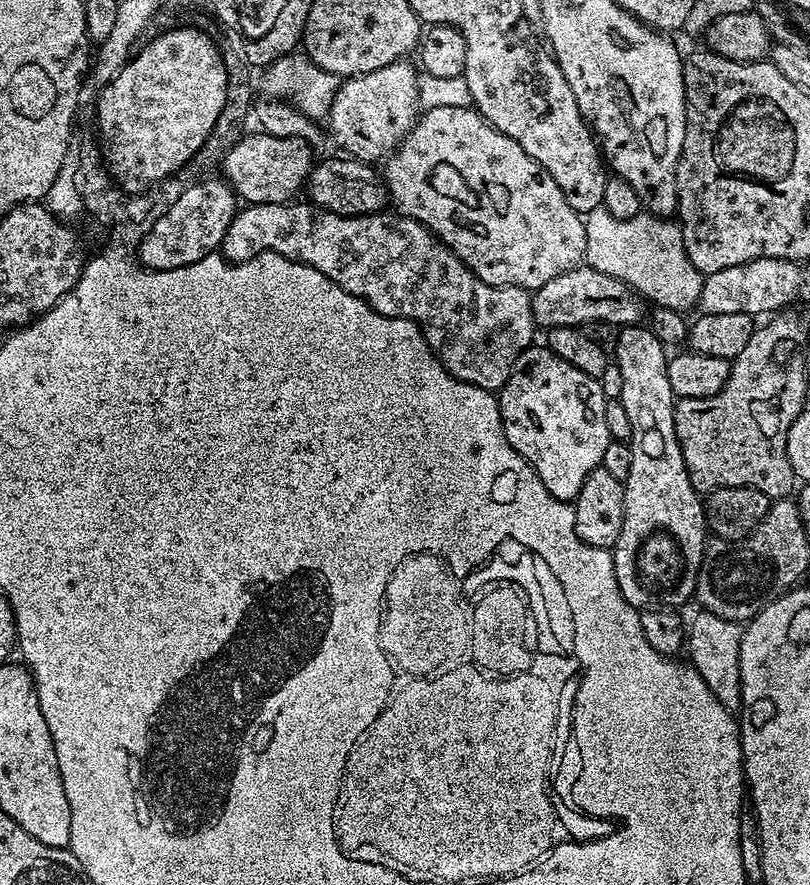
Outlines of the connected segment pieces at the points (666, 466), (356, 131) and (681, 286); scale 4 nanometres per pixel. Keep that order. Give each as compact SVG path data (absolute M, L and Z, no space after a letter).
M624 326L619 332L616 352L614 348L614 366L622 374L619 402L626 406L632 427L632 473L624 486L624 525L614 549L616 580L620 584L620 595L633 606L647 605L648 596L653 596L656 599L653 601L664 606L680 606L676 604L691 601L696 595L696 575L700 573L706 551L706 508L701 493L696 491L692 479L688 477L688 467L676 437L677 401L670 390L670 356L666 345L648 326Z
M396 61L380 70L367 72L365 75L345 79L335 94L328 123L335 140L347 151L349 157L363 160L364 163L375 163L391 155L404 139L405 134L412 129L420 112L419 96L417 94L417 69L408 64L409 61Z
M602 206L594 209L584 220L586 230L587 267L598 270L607 276L613 276L624 281L629 288L635 290L645 301L662 308L673 308L676 312L684 312L688 308L695 309L700 303L700 292L704 289L704 279L701 271L695 267L688 253L688 244L680 233L680 228L668 218L651 214L641 214L634 218L616 218Z

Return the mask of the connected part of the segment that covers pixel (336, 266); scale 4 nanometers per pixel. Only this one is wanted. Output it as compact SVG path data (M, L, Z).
M311 202L296 203L241 207L219 246L224 259L230 264L241 264L263 252L276 252L295 264L310 266L326 274L332 284L364 300L378 314L392 316L395 320L412 320L424 335L426 347L440 360L441 369L451 379L460 380L466 386L484 388L490 394L503 388L516 359L525 348L533 347L532 335L538 332L536 319L532 316L532 297L525 289L499 288L482 282L482 278L474 275L472 269L467 268L433 232L407 216L343 216L317 208Z

